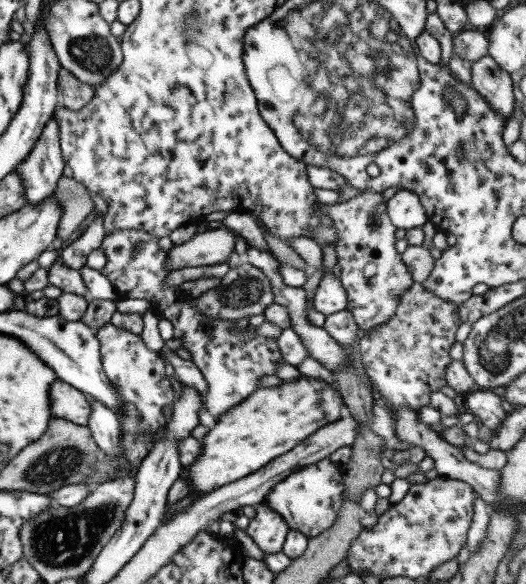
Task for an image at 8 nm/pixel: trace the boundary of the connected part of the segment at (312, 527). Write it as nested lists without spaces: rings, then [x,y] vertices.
[[[325,457],[315,463],[307,464],[295,471],[291,471],[287,477],[279,479],[267,494],[263,501],[271,511],[274,511],[287,524],[290,530],[295,530],[309,540],[317,534],[327,531],[338,518],[339,506],[343,504],[342,467],[331,463],[329,457]]]

